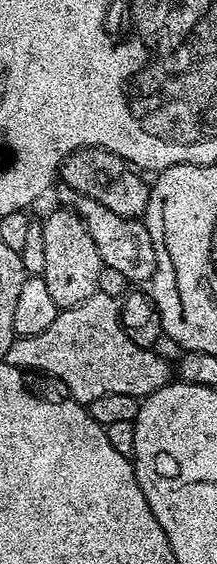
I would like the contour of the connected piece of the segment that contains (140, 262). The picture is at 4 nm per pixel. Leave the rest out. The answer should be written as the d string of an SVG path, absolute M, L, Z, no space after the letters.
M64 186L60 190L59 203L71 208L82 218L86 230L90 230L90 238L94 238L94 246L98 246L98 254L102 258L104 267L118 270L129 282L151 281L156 269L154 242L150 242L148 227L144 224L143 219L132 219L114 214L113 211L102 206L101 202L96 202L94 198L80 196L72 188Z

